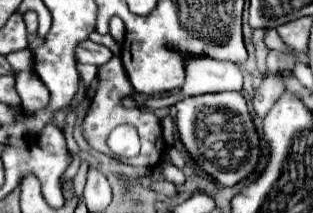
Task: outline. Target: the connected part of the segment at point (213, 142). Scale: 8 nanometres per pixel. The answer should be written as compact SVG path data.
M242 91L194 95L178 101L176 111L176 129L180 143L190 153L192 161L218 185L234 187L256 169L260 159L260 137L248 109L248 99Z

